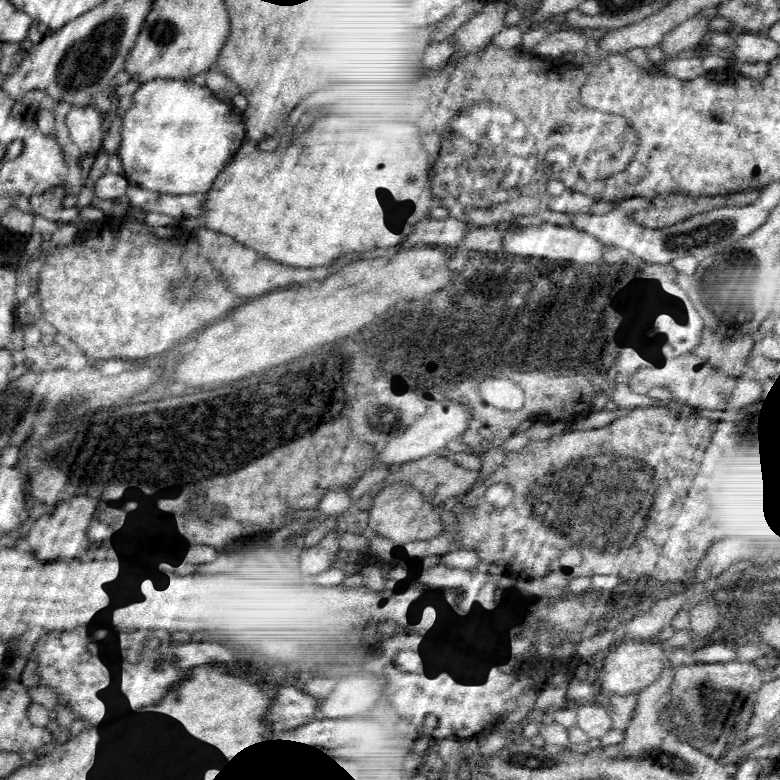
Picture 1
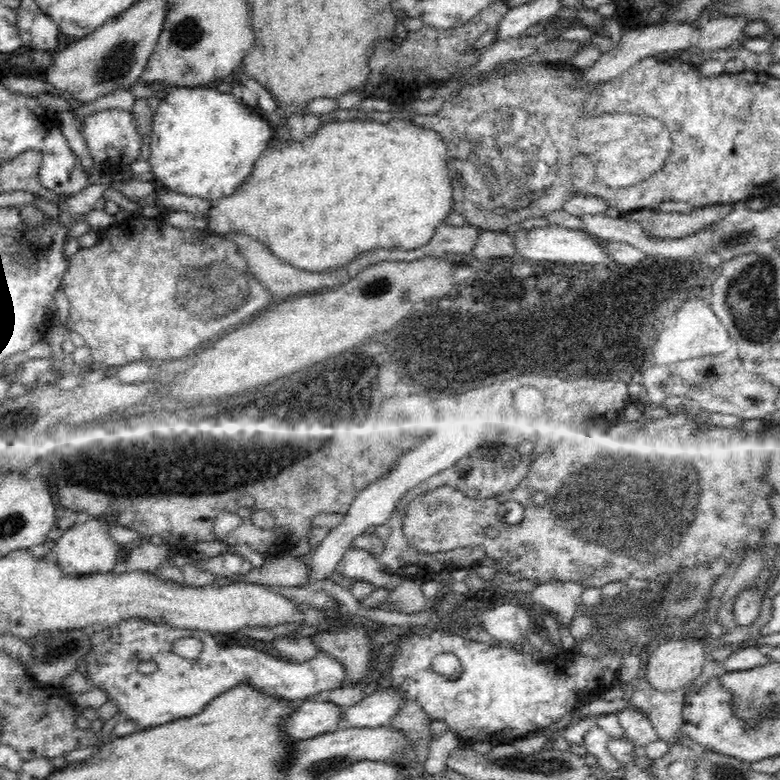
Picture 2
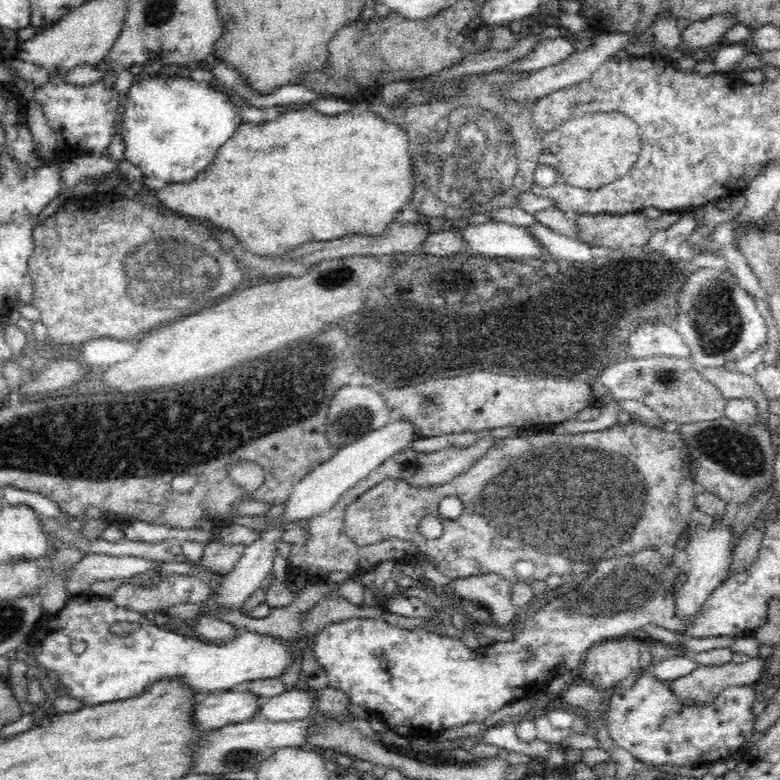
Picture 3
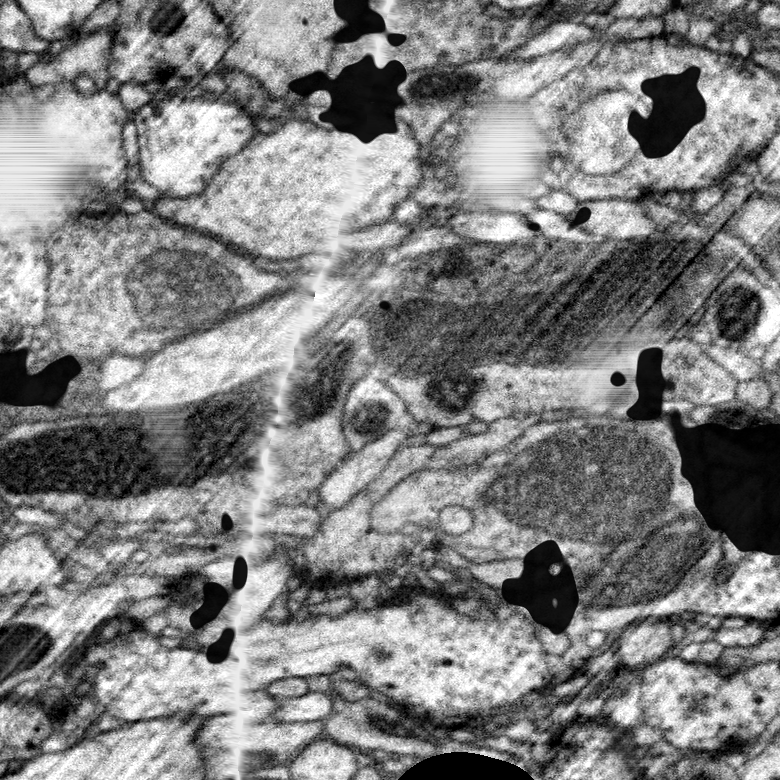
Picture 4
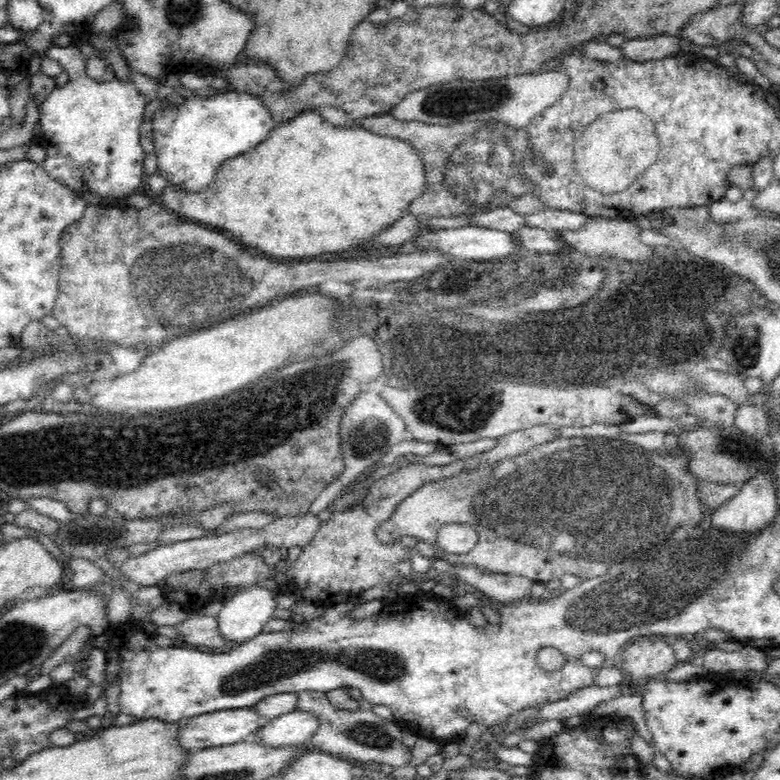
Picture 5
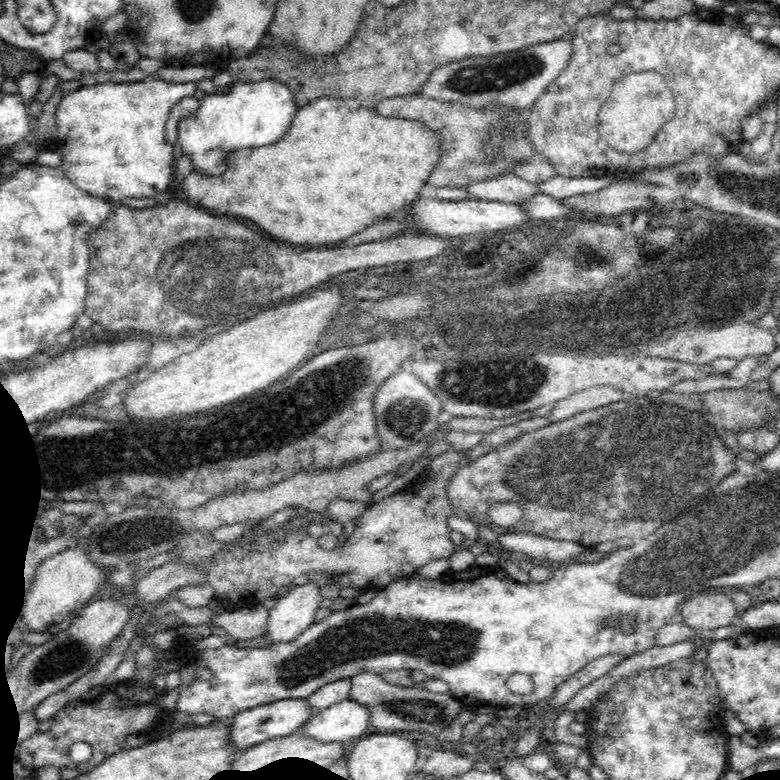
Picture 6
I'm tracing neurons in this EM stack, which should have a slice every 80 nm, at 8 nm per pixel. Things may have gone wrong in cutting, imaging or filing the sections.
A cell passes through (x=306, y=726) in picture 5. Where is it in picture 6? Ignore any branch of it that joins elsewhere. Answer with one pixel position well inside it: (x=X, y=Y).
(x=343, y=722)

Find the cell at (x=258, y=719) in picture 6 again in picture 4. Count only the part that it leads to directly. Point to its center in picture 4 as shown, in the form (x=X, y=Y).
(x=224, y=732)

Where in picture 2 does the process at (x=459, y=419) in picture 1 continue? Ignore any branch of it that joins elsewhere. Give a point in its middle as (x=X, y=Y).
(x=375, y=505)

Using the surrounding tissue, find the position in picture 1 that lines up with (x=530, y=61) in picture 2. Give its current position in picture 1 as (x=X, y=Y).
(x=506, y=56)

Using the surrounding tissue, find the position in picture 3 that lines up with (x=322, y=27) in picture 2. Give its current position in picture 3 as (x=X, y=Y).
(x=294, y=16)

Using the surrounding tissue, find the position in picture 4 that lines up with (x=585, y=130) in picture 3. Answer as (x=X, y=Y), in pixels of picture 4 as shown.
(x=594, y=116)

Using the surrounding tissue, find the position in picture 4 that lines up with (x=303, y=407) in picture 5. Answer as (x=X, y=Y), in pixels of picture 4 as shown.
(x=295, y=392)

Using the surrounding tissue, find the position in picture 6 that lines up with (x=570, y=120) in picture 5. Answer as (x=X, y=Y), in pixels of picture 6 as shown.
(x=590, y=87)

